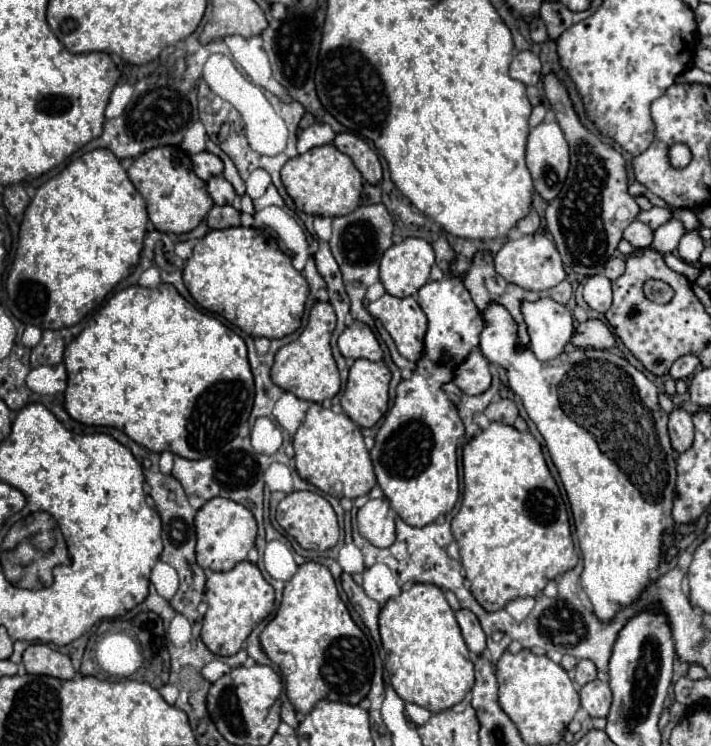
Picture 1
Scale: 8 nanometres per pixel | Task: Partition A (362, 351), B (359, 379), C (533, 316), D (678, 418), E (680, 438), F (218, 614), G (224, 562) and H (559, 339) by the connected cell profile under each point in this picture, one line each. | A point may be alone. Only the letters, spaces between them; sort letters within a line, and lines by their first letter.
A
B
C H
D E
F
G

